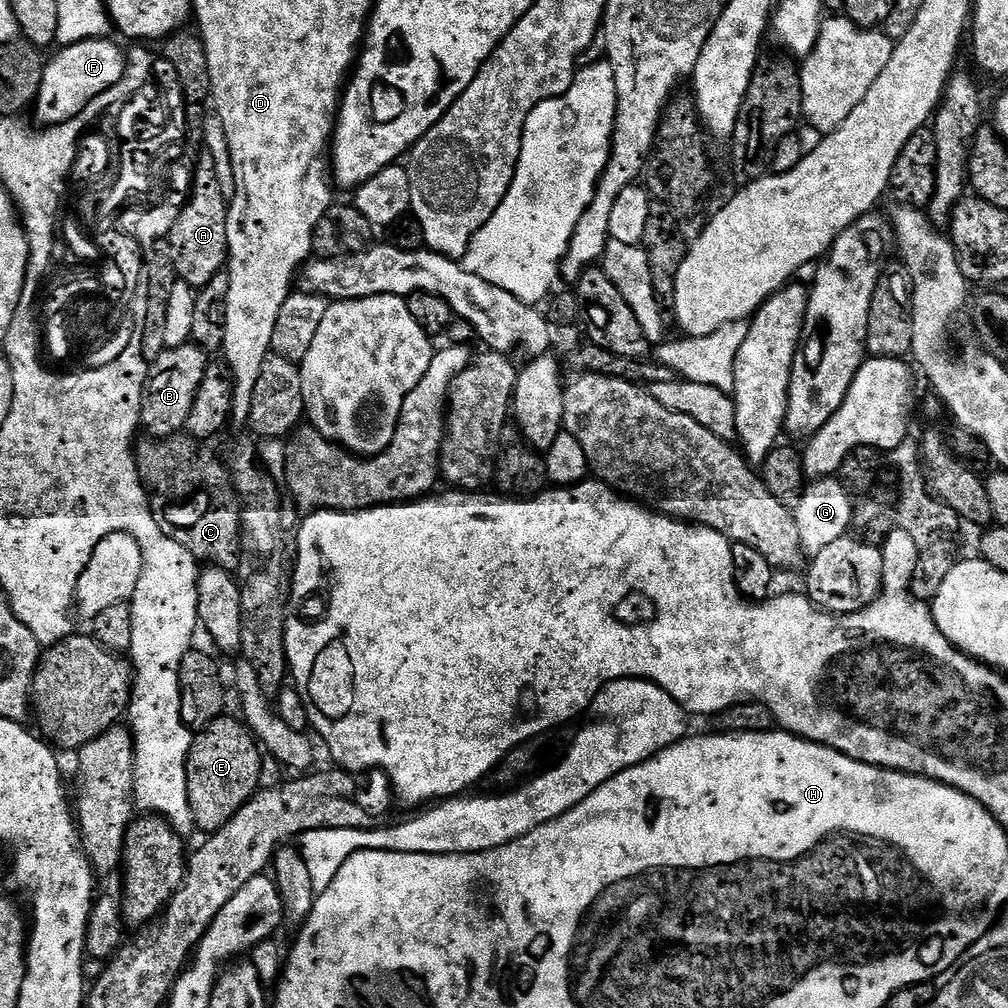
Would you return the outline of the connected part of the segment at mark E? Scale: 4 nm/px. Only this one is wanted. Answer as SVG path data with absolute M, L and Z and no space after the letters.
M231 714L219 716L213 724L193 735L186 778L193 822L200 832L211 834L222 830L222 826L226 826L230 818L246 806L248 799L256 795L261 787L260 775L264 772L263 759L261 745L248 725L243 719L236 717L235 720Z

